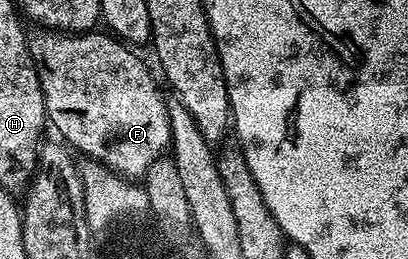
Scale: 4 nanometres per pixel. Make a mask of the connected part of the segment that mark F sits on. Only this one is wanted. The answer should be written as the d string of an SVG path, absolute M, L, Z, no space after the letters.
M50 29L36 32L29 42L45 97L48 124L55 126L64 135L62 138L76 152L87 155L88 160L103 163L128 181L142 180L150 166L164 158L172 146L168 100L159 92L160 80L151 76L150 69L128 44L110 33L99 29L82 33Z

